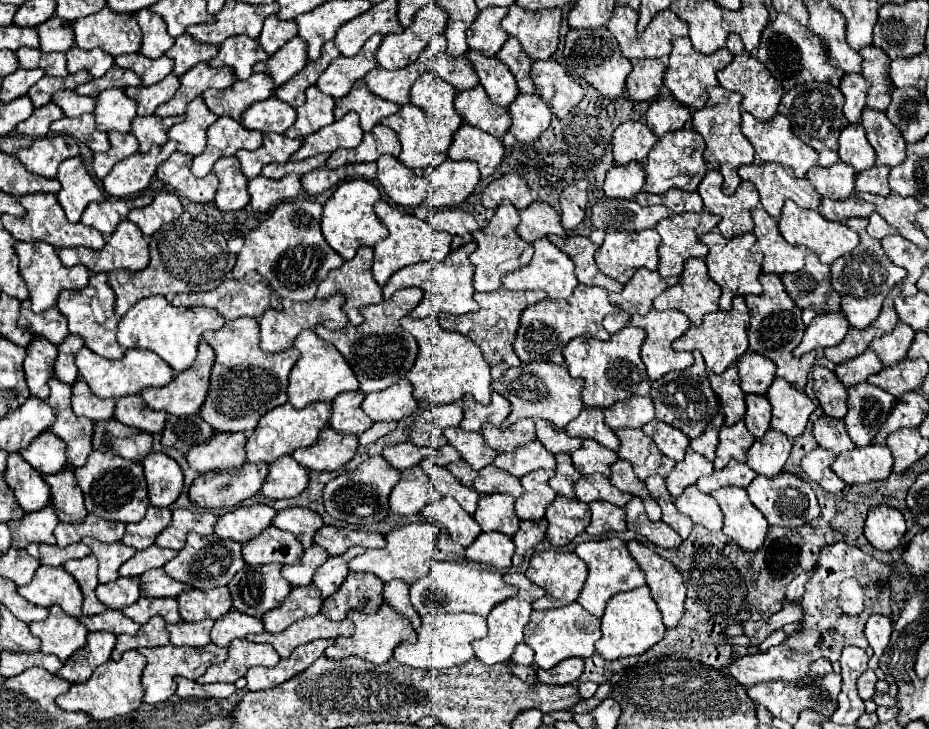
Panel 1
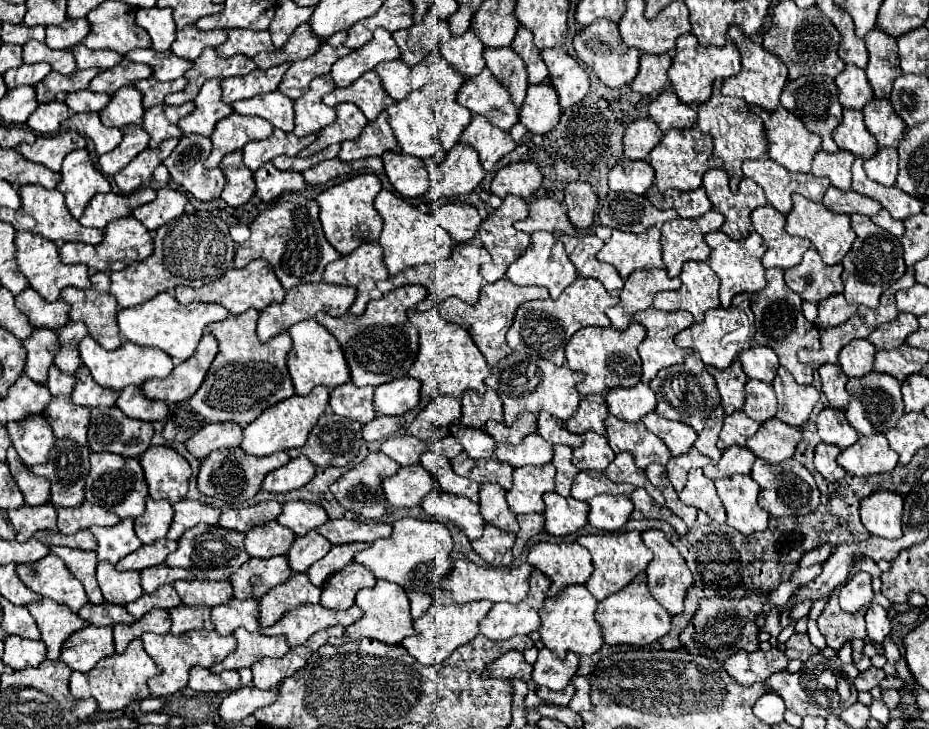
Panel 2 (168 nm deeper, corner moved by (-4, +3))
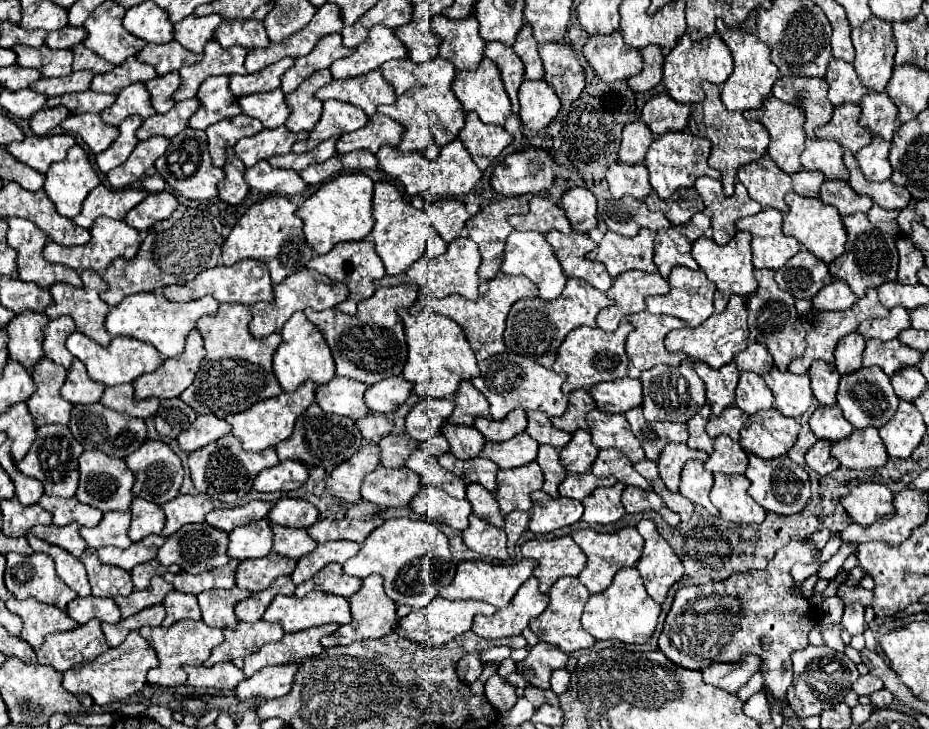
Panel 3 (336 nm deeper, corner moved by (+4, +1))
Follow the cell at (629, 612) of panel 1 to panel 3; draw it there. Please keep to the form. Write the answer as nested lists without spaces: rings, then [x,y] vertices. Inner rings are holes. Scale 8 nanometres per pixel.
[[[627,567],[615,575],[613,583],[605,591],[589,597],[583,617],[581,617],[581,623],[583,623],[583,629],[599,641],[601,639],[617,639],[623,643],[643,645],[653,635],[659,613],[661,613],[661,605],[655,603],[647,595],[637,567]]]

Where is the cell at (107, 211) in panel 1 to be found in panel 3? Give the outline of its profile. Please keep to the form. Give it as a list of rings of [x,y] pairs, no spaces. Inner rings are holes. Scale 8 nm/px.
[[[99,185],[87,195],[87,199],[83,201],[83,209],[73,219],[73,223],[83,229],[91,229],[97,217],[123,219],[145,197],[147,193],[139,189],[107,189],[105,185]]]

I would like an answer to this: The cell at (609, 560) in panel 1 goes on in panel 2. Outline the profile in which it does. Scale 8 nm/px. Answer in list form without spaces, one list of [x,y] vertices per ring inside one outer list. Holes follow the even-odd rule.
[[[627,531],[627,533],[605,533],[605,535],[581,535],[577,537],[577,543],[589,549],[593,559],[593,573],[587,579],[585,587],[595,595],[597,601],[603,601],[607,595],[613,595],[615,591],[621,591],[637,573],[645,571],[653,553],[647,549],[647,545],[641,539],[639,531]]]

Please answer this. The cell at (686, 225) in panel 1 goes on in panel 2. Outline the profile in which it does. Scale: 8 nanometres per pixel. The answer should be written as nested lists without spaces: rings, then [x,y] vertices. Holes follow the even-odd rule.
[[[711,209],[697,219],[673,219],[661,227],[661,255],[667,265],[667,273],[677,277],[685,261],[707,261],[709,245],[705,245],[705,235],[709,231],[719,231],[725,217]]]

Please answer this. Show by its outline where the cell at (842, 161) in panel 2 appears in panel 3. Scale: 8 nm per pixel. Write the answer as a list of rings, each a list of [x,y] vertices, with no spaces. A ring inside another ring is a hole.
[[[807,139],[805,151],[801,155],[801,165],[807,171],[823,171],[829,179],[847,181],[847,169],[843,165],[843,149],[835,141],[821,141],[821,139]]]

